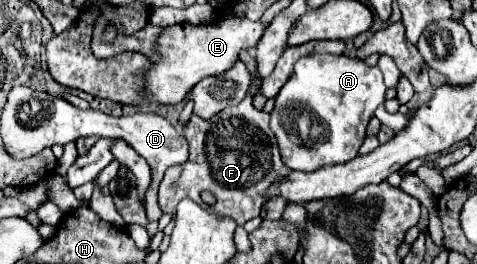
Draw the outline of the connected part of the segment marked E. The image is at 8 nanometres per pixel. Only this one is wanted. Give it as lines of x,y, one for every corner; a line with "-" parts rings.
232,18
232,20
225,20
224,22
211,22
200,24
200,26
192,26
192,24
174,24
168,26
162,36
158,38
160,44
160,54
162,60
152,62
152,68
146,76
146,96
150,102
158,102
158,104
178,104
186,98
186,94
194,88
194,84
198,84
202,78
206,76
216,76
226,72
228,68
232,68
232,64
236,64
240,58
242,50
250,50
256,48
260,36
264,34
266,24
262,24
262,20
246,20
246,18

